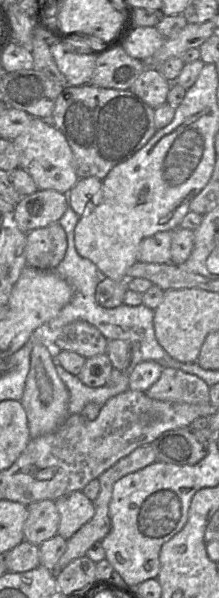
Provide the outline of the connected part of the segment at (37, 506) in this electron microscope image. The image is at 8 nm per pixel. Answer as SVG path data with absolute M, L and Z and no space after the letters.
M42 500L27 506L28 518L24 525L24 540L40 546L58 534L60 514L55 501Z

